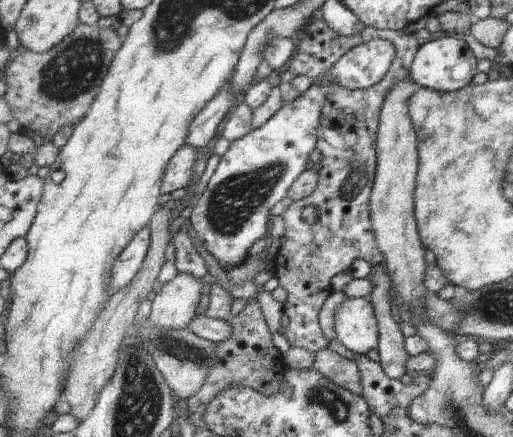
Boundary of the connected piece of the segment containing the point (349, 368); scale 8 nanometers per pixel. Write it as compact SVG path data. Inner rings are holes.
M327 348L315 353L315 361L312 367L341 387L347 388L357 395L362 395L361 370L355 360L351 361L351 359L342 357Z

